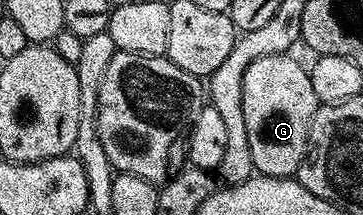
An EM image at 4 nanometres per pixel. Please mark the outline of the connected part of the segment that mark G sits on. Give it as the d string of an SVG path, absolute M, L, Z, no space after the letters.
M289 53L259 57L251 61L251 65L247 65L247 73L243 73L243 125L247 125L247 145L251 145L251 161L257 175L270 175L276 179L296 176L309 147L309 126L319 104L315 89L311 89L306 64L301 64L293 57Z

